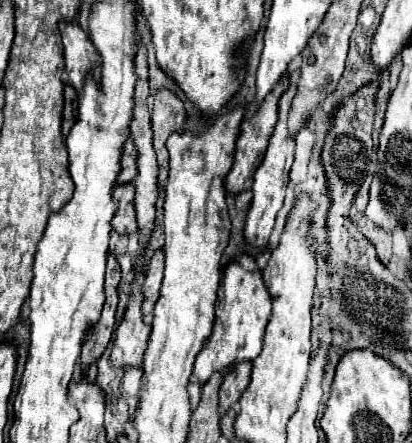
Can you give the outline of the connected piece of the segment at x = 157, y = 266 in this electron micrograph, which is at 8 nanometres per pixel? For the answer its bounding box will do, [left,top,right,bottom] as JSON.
[143,249,165,315]

